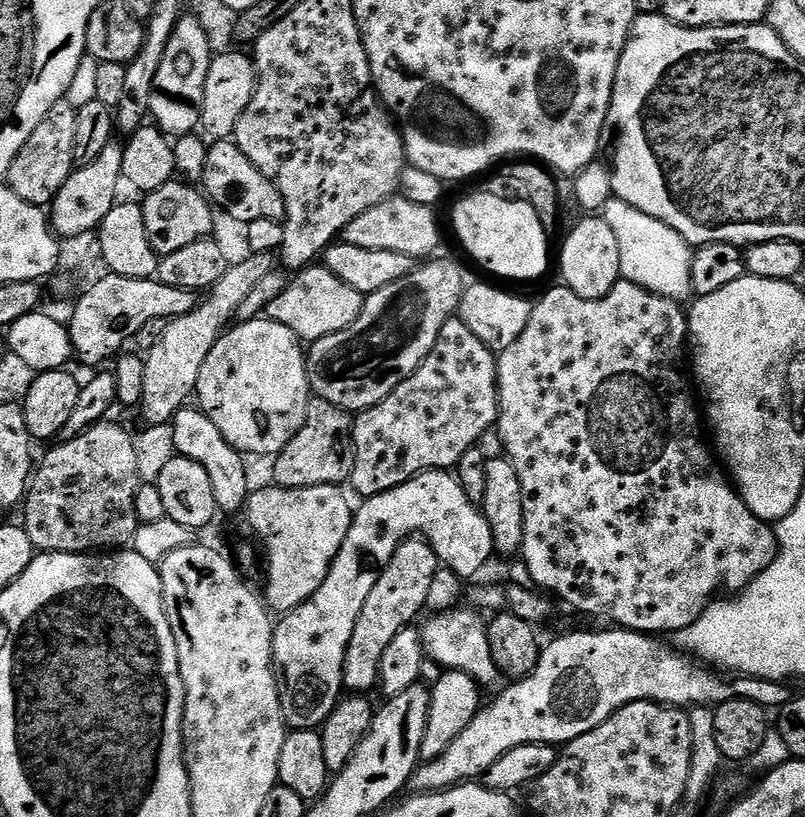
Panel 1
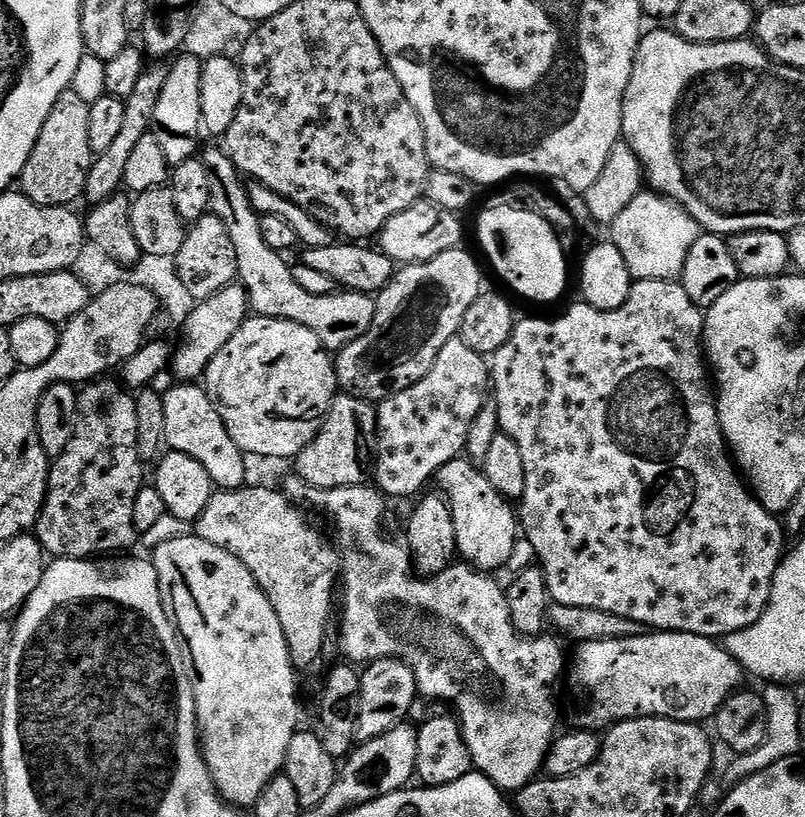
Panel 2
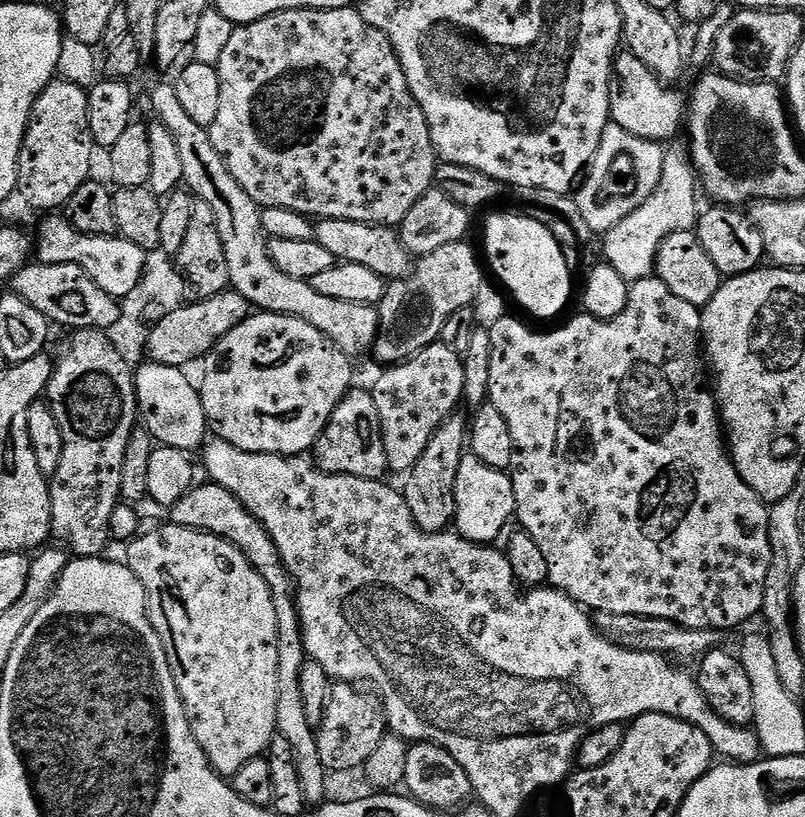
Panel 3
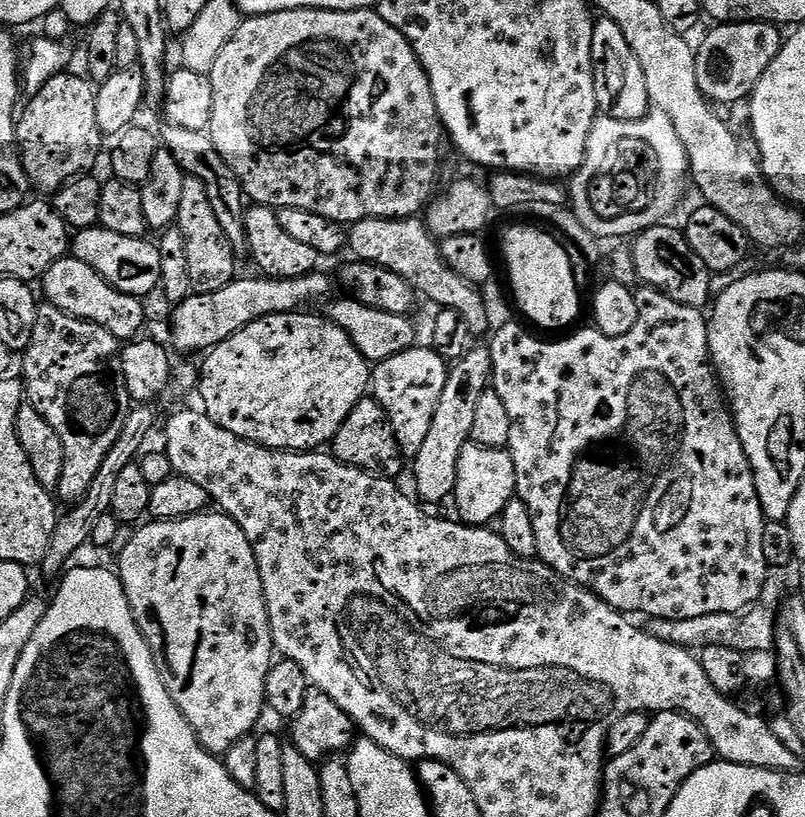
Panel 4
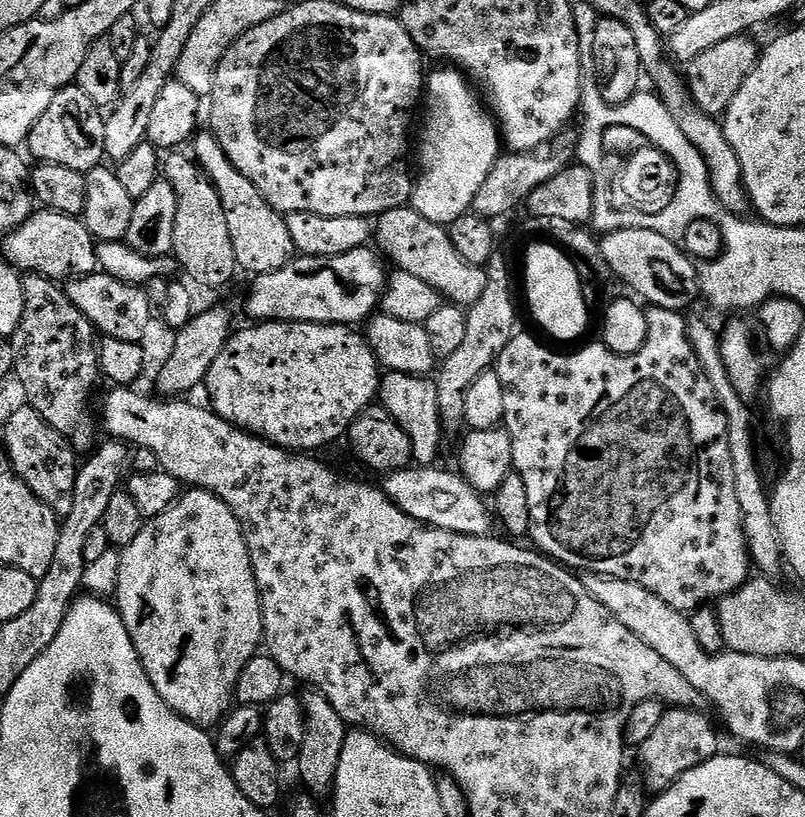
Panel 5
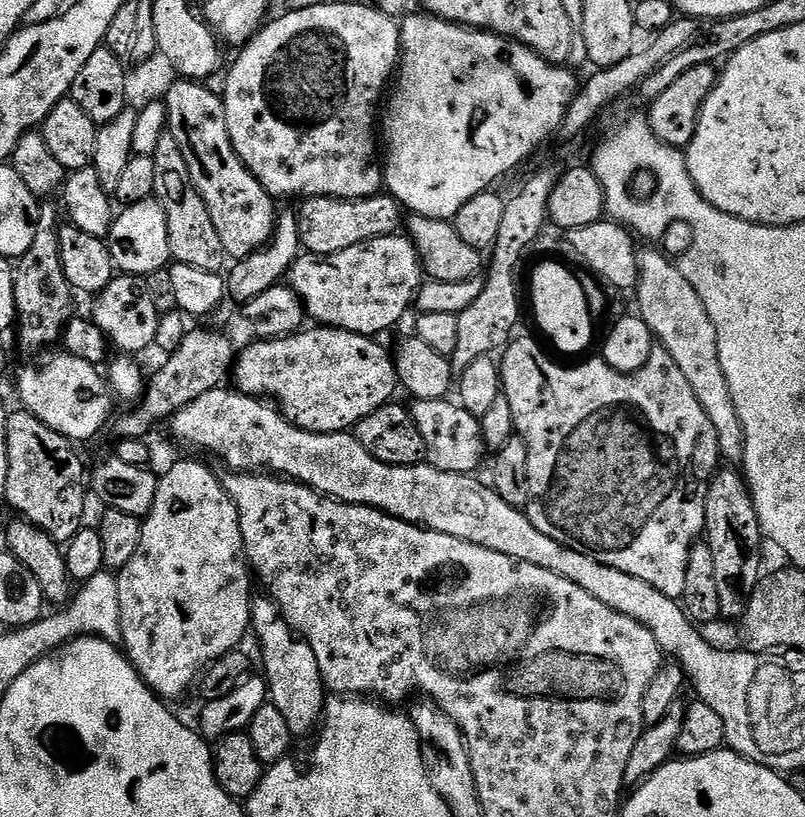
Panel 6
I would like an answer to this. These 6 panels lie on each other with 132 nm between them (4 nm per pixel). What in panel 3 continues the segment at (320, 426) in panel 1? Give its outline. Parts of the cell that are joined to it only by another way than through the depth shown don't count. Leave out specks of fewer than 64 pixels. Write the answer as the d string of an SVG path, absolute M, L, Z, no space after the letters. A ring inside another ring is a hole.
M356 386L345 394L344 400L336 407L334 414L330 414L327 426L316 440L314 459L318 468L339 476L384 480L389 475L382 422L378 418L378 406L371 391L364 389L363 392Z

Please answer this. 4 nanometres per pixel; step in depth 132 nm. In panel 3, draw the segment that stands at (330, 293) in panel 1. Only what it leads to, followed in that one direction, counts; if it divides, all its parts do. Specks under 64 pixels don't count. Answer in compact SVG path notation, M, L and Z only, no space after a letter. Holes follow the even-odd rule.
M175 83L153 86L152 108L160 115L157 116L159 123L170 130L178 146L184 184L193 197L210 202L210 210L214 210L214 218L218 218L218 234L222 234L222 250L226 250L231 291L242 294L253 309L310 322L314 330L322 330L322 334L326 334L326 338L337 344L349 358L357 358L363 352L371 353L381 329L379 311L370 304L342 302L339 298L318 294L311 282L290 278L290 274L282 274L282 270L274 266L274 258L270 258L268 253L269 237L265 236L260 221L260 205L252 201L250 194L246 194L238 182L234 182L234 174L230 174L222 154L218 154L218 150L214 150L214 142L210 142L208 129L198 126L198 122L186 114Z

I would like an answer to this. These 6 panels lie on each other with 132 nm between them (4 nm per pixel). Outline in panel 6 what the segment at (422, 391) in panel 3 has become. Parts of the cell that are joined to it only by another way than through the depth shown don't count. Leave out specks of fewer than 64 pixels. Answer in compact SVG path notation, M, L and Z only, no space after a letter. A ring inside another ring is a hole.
M455 399L412 400L410 411L418 431L422 433L424 455L433 468L450 474L472 474L486 457L480 421Z

